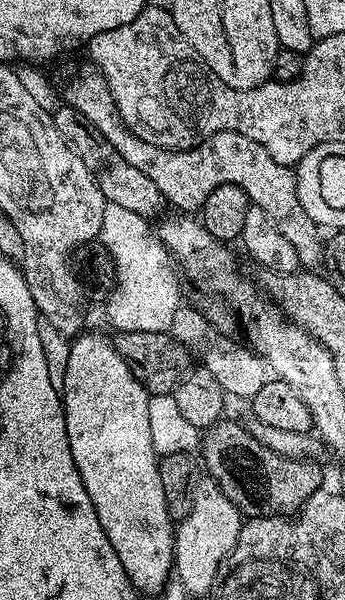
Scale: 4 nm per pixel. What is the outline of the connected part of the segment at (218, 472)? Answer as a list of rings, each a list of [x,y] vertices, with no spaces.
[[[228,419],[219,420],[204,430],[199,441],[199,457],[207,476],[219,483],[219,491],[223,491],[246,518],[292,515],[323,485],[316,460],[281,457],[259,444],[244,424],[236,425]]]

